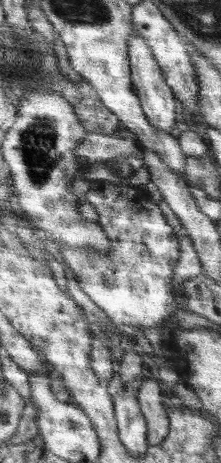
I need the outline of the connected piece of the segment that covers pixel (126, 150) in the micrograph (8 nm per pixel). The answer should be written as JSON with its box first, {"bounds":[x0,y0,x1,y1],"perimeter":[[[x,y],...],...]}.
{"bounds":[77,132,143,168],"perimeter":[[[90,132],[87,139],[77,147],[80,165],[86,168],[97,161],[107,163],[108,160],[123,156],[128,158],[135,155],[137,159],[143,159],[142,145],[137,137],[126,133],[119,136]]]}

